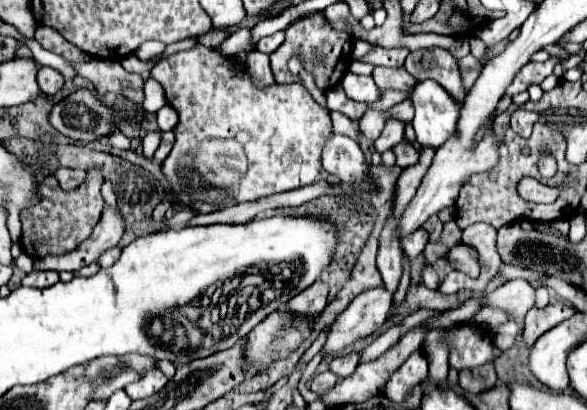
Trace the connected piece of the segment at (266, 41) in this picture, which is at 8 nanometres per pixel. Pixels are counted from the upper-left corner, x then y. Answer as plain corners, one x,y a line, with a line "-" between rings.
278,31
278,33
274,33
270,37
264,37
262,41
258,41
256,51
262,51
262,53
270,55
272,51
276,51
282,45
282,41
284,41
284,31

